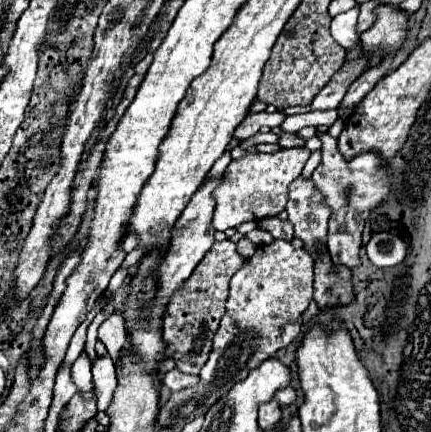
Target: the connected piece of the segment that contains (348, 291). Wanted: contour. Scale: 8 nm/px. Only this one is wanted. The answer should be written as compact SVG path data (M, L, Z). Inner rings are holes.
M326 253L314 263L314 301L318 305L350 305L354 301L352 271L334 265Z

